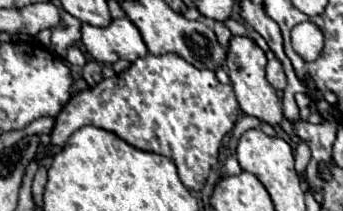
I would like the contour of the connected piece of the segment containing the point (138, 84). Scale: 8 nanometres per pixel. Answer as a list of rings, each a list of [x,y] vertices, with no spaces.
[[[173,53],[161,57],[147,55],[143,59],[137,59],[125,73],[103,79],[99,85],[73,95],[67,107],[63,107],[63,111],[55,117],[55,127],[51,131],[51,145],[63,147],[77,129],[85,125],[95,125],[99,129],[115,133],[135,149],[159,153],[173,159],[183,185],[187,189],[201,189],[213,165],[219,163],[219,147],[227,131],[231,131],[237,121],[237,109],[239,103],[235,99],[233,87],[221,85],[213,71],[197,69]]]

